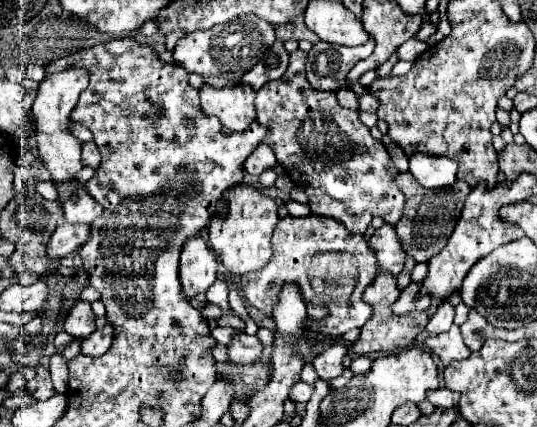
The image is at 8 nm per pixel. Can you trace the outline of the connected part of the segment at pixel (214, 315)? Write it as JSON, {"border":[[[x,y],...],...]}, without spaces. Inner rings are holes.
{"border":[[[208,302],[208,304],[200,310],[200,314],[202,314],[202,318],[204,318],[206,322],[210,322],[210,320],[220,320],[222,308],[216,306],[216,304],[212,304],[212,302]]]}

